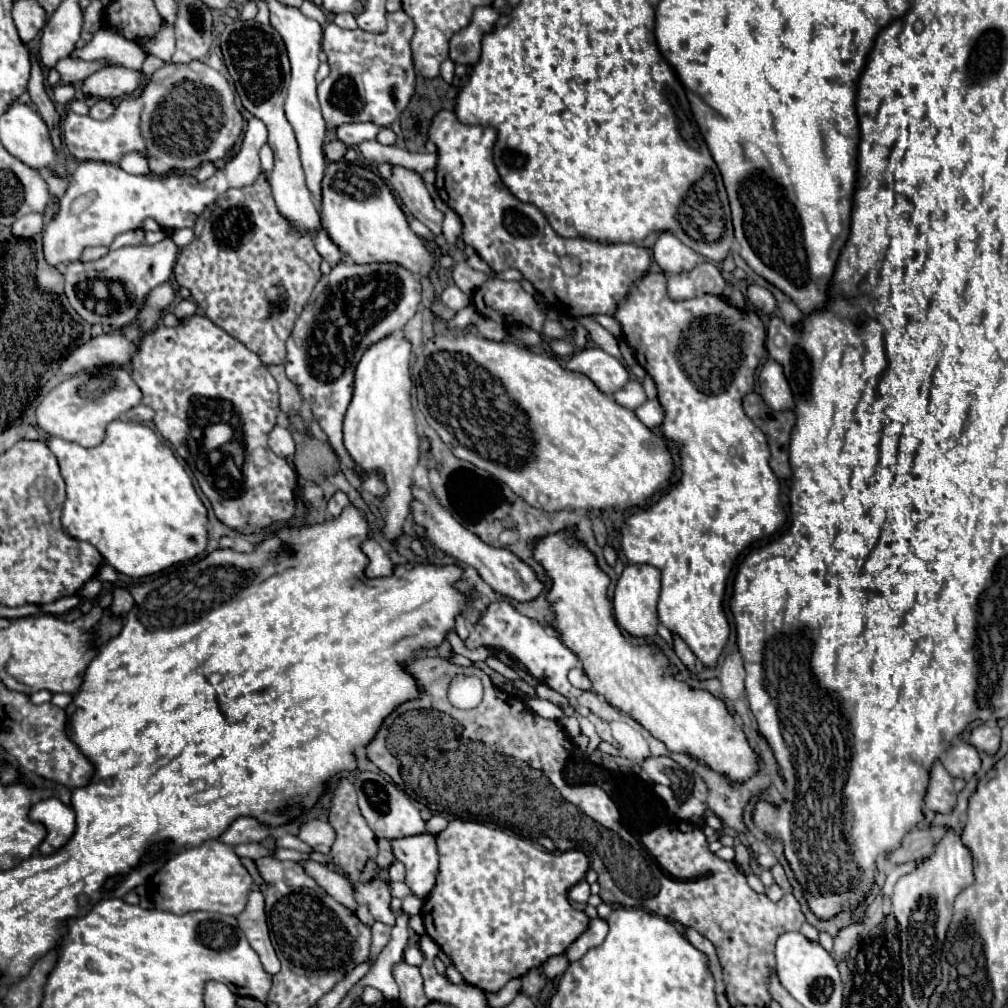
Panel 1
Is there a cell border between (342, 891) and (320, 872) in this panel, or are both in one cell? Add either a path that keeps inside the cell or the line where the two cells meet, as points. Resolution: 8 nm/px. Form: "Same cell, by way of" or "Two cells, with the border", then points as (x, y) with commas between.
Same cell, by way of (328, 882)

